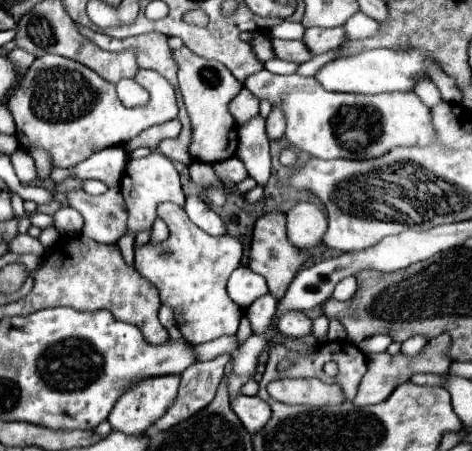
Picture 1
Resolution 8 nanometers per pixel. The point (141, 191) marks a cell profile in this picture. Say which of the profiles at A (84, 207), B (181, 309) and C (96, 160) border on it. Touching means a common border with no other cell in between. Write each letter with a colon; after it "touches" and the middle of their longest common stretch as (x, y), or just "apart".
A: touches (125, 208)
B: touches (170, 203)
C: touches (123, 173)

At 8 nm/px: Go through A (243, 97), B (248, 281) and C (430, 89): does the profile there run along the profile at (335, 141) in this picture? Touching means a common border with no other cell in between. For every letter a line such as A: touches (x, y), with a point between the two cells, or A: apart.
A: touches (251, 93)
B: apart
C: touches (421, 99)

